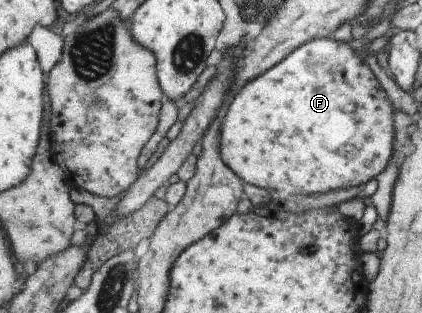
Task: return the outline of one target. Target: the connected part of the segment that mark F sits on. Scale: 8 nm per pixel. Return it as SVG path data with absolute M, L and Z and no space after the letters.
M315 37L307 42L301 43L297 48L288 52L274 67L262 72L255 79L248 81L229 100L227 108L220 120L220 157L223 162L236 173L243 182L253 184L265 190L277 190L287 194L319 194L319 192L331 192L341 188L353 188L369 182L375 178L384 168L393 152L393 125L391 115L391 102L387 99L385 92L379 86L375 76L369 71L365 64L351 47L350 42L340 42L331 37Z

